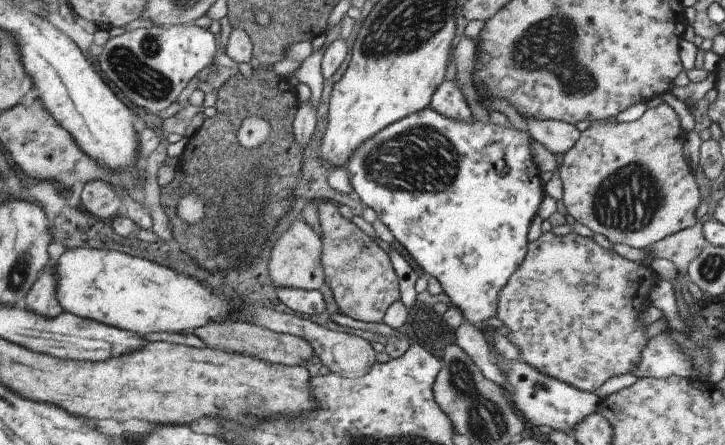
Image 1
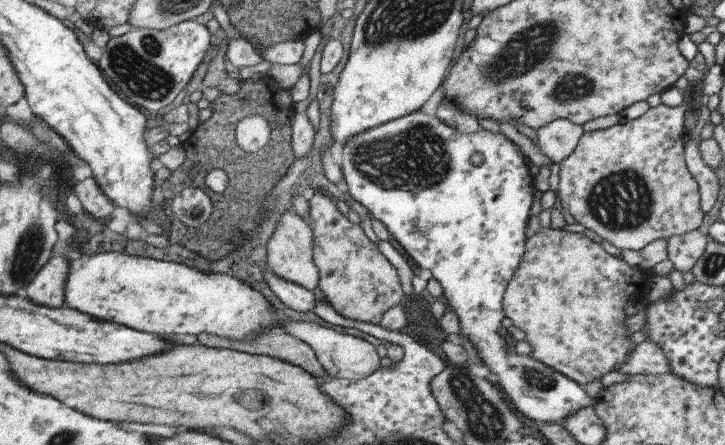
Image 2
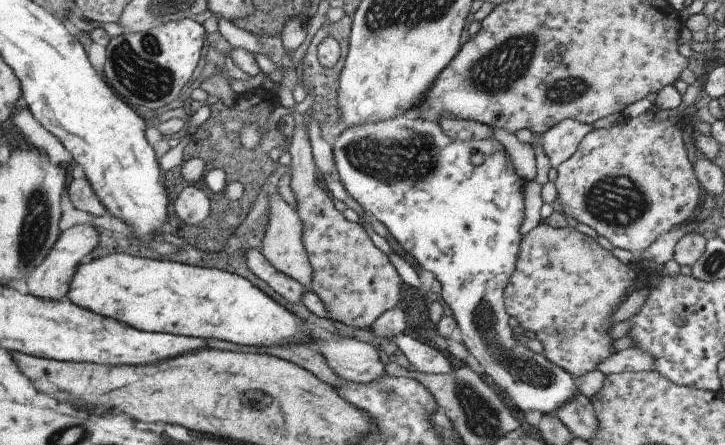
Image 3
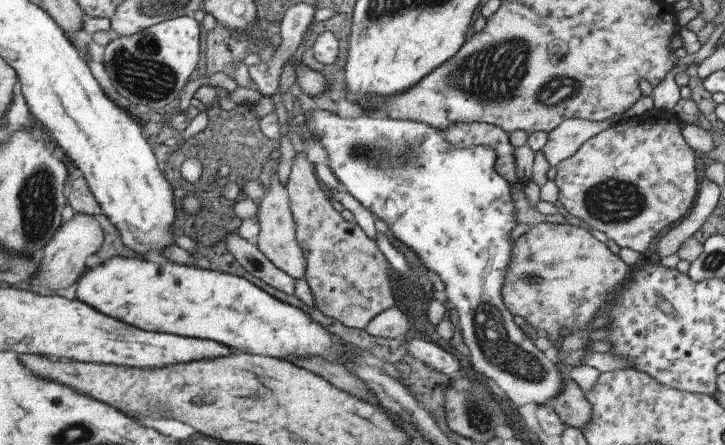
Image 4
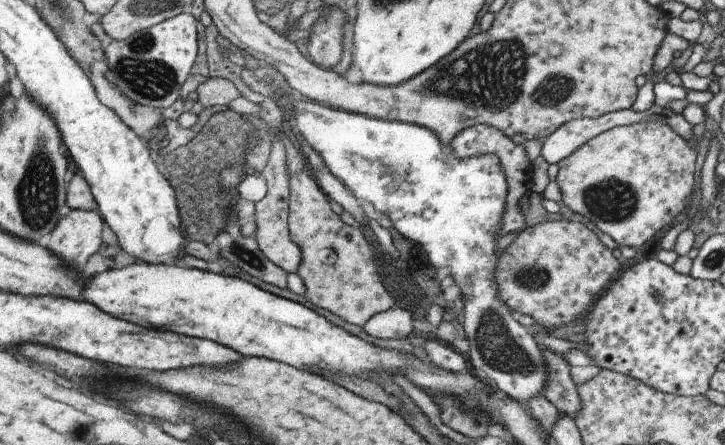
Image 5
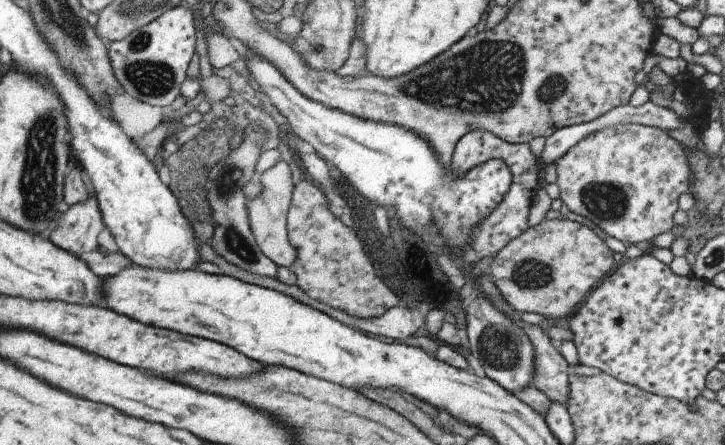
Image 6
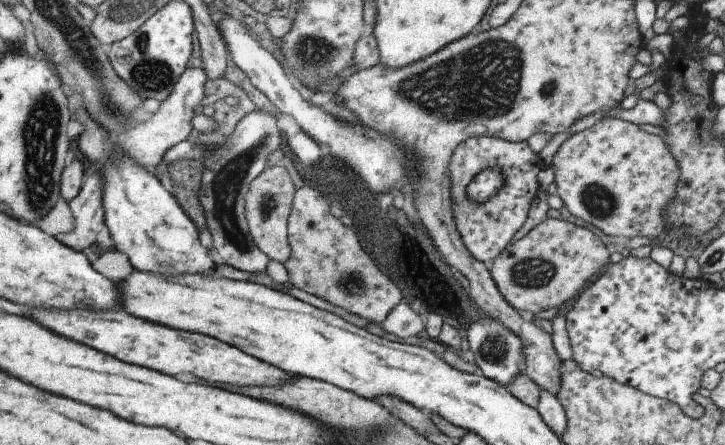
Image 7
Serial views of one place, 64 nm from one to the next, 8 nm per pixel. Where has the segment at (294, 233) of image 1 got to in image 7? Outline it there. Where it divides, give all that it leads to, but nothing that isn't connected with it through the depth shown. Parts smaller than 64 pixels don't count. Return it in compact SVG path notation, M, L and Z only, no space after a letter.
M282 164L263 169L250 183L244 200L244 219L255 246L271 260L282 263L290 253L287 240L287 217L291 212L295 192L293 182Z

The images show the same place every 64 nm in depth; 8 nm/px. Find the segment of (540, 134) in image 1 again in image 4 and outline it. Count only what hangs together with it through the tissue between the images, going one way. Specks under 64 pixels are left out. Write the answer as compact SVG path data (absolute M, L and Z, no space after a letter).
M615 115L608 119L590 121L582 118L570 118L561 121L549 134L541 154L549 166L557 166L560 160L569 158L588 138L614 125Z

